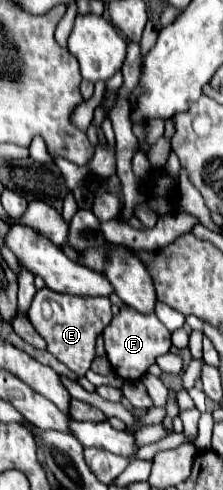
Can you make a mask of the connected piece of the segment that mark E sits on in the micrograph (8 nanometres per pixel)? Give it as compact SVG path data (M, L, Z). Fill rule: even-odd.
M42 289L32 299L32 305L28 309L28 319L34 325L34 329L42 335L42 339L46 341L46 349L58 361L68 365L70 371L74 371L78 377L82 377L90 369L92 359L96 357L96 337L112 321L112 309L110 309L110 301L104 297L74 297L74 295L70 297L70 295L54 293L50 289ZM44 299L52 307L50 319L44 319L44 315L42 315Z

